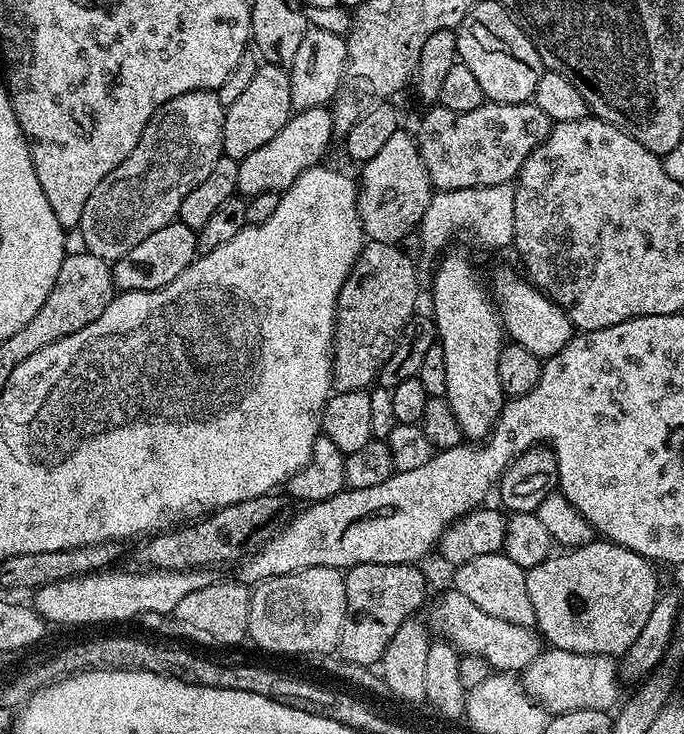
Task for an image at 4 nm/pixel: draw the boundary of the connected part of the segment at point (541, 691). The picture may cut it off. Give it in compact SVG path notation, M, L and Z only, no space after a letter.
M549 647L522 673L524 691L549 713L594 710L607 713L621 703L618 664L611 656L591 656Z

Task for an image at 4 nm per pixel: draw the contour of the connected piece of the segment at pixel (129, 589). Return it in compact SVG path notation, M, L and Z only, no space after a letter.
M148 568L144 572L114 572L103 570L89 572L87 576L75 576L59 580L35 589L35 612L49 625L54 624L104 624L107 620L128 620L139 612L175 613L178 602L194 590L213 583L211 571L190 568L186 572L169 568Z

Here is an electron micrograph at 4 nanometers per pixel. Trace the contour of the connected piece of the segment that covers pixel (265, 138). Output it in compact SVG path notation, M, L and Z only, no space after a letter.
M261 63L252 81L227 105L224 114L224 155L242 161L246 154L254 154L258 146L266 146L292 115L294 109L290 98L290 78L281 65Z

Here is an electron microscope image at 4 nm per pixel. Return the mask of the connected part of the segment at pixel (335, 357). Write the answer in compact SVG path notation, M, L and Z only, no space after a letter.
M368 240L356 265L336 299L336 331L332 333L332 388L336 392L363 392L377 383L386 358L396 349L396 340L406 322L417 315L416 299L420 296L420 276L416 264L403 252L400 244Z

